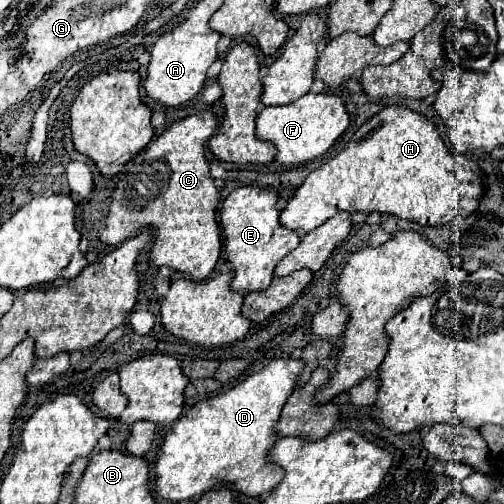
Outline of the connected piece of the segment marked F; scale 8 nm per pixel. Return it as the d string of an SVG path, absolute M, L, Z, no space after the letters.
M306 93L300 99L288 105L270 105L264 107L256 117L256 135L260 139L268 139L278 147L276 161L290 165L290 163L304 163L314 157L326 153L334 141L346 131L350 125L350 115L346 109L344 99L338 93Z

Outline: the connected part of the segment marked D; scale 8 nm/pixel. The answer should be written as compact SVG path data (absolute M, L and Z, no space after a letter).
M274 359L236 387L190 407L166 433L158 451L154 469L158 495L178 503L198 497L218 483L230 483L240 493L252 497L272 491L278 481L284 479L284 469L268 461L268 453L278 441L274 429L304 367L306 363L302 359Z

